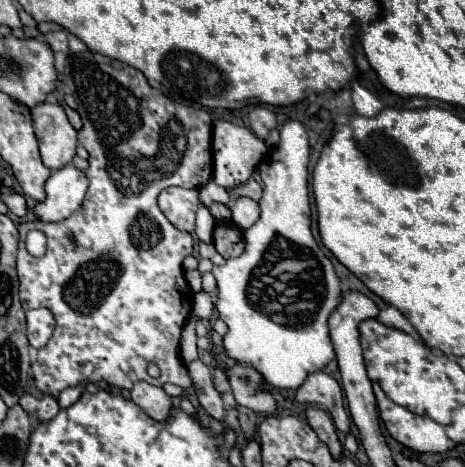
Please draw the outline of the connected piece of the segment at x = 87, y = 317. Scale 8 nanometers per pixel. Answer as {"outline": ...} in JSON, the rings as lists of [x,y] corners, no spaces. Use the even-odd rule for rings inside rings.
{"outline":[[[83,51],[77,55],[69,55],[65,71],[63,71],[63,83],[65,83],[65,91],[73,93],[73,97],[77,99],[79,107],[79,115],[83,119],[83,129],[79,131],[79,143],[89,151],[89,169],[85,171],[87,179],[89,179],[89,189],[85,193],[85,201],[81,203],[81,207],[67,217],[61,223],[41,223],[41,221],[29,221],[29,223],[21,223],[19,225],[19,253],[17,253],[16,270],[19,278],[19,297],[21,305],[25,311],[29,309],[39,309],[45,307],[53,313],[55,317],[55,331],[53,337],[49,339],[49,343],[39,349],[37,355],[37,363],[33,365],[33,377],[35,377],[35,385],[41,393],[51,395],[51,397],[59,397],[59,393],[67,387],[75,387],[75,385],[83,385],[83,383],[107,383],[111,387],[119,387],[119,389],[127,389],[131,391],[133,385],[137,381],[147,381],[155,387],[163,387],[165,383],[173,383],[179,385],[183,389],[191,389],[193,381],[187,373],[187,367],[179,355],[179,339],[181,339],[181,331],[193,311],[193,293],[191,287],[185,279],[183,273],[183,259],[185,255],[189,255],[193,251],[193,239],[189,233],[181,233],[179,229],[175,229],[167,217],[163,217],[163,213],[157,207],[157,195],[171,185],[179,185],[179,187],[203,187],[211,181],[213,177],[213,155],[211,155],[211,117],[205,109],[195,109],[195,107],[185,107],[181,103],[171,101],[169,97],[165,97],[163,93],[155,91],[147,79],[143,77],[143,73],[139,73],[133,67],[123,67],[123,69],[115,69],[109,63],[105,63],[103,55],[93,53],[93,51]],[[117,157],[131,161],[133,171],[131,173],[117,173]],[[31,229],[39,229],[45,233],[47,237],[47,251],[43,257],[33,257],[27,249],[25,249],[25,235]],[[149,363],[157,363],[161,369],[161,377],[159,379],[151,379],[147,375],[147,365]]]}

